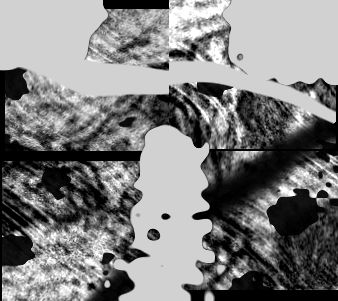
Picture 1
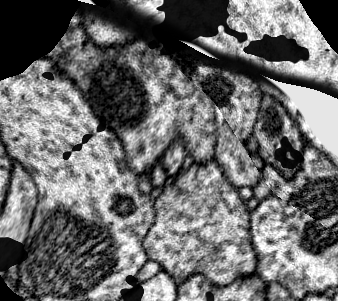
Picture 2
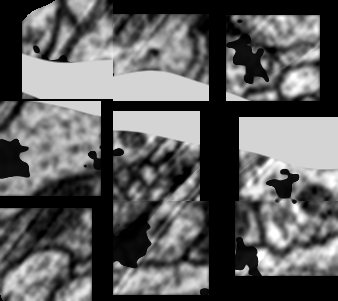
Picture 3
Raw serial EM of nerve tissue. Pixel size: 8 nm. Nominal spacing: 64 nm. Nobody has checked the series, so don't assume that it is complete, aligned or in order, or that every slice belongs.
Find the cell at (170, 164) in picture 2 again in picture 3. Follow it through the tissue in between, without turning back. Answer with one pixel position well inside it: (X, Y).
(137, 190)

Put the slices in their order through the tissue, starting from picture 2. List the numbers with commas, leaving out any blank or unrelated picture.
2, 3, 1

